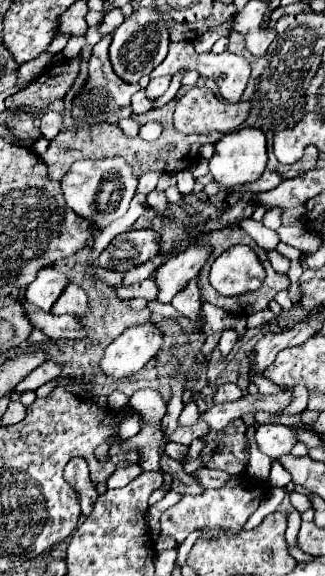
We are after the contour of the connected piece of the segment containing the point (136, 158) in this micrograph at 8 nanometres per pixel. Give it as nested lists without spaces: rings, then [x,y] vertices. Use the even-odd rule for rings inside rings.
[[[182,86],[174,99],[169,101],[163,107],[151,109],[143,115],[132,115],[132,118],[139,123],[145,125],[147,121],[159,121],[163,125],[163,133],[159,139],[155,141],[145,141],[141,137],[129,137],[121,131],[119,125],[109,125],[109,123],[101,122],[95,127],[69,127],[63,129],[49,145],[47,153],[41,155],[41,159],[47,163],[49,167],[49,177],[53,181],[61,181],[61,177],[69,171],[69,167],[77,161],[77,159],[105,159],[105,157],[125,157],[125,161],[129,161],[131,169],[133,169],[133,177],[141,177],[145,173],[157,171],[157,173],[179,173],[191,167],[193,159],[199,157],[197,149],[206,143],[216,143],[222,138],[223,133],[212,131],[205,134],[185,135],[175,127],[173,127],[173,111],[177,105],[177,99],[186,93],[187,86]],[[69,149],[69,151],[67,151]]]

